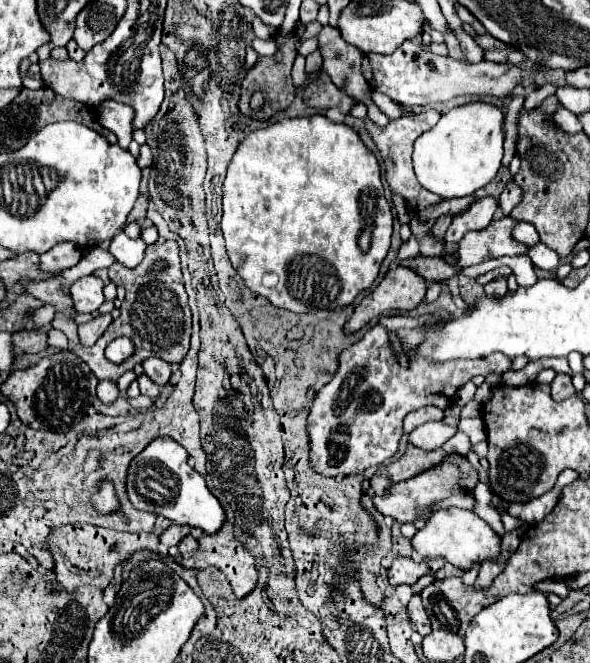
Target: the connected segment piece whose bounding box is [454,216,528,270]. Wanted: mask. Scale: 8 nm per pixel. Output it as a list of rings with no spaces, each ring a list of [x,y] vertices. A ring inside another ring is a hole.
[[[510,216],[492,222],[486,230],[467,232],[459,242],[459,259],[454,266],[466,268],[480,264],[487,260],[502,258],[502,256],[516,256],[528,250],[524,244],[512,238],[512,228],[516,220]]]

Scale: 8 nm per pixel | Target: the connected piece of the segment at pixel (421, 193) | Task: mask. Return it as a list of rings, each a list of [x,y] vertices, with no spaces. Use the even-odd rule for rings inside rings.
[[[428,110],[428,112],[422,112],[422,114],[404,114],[402,118],[392,120],[386,128],[378,128],[376,124],[368,122],[368,118],[364,120],[366,122],[366,128],[368,128],[370,136],[372,136],[372,140],[376,142],[380,154],[384,156],[384,162],[386,162],[386,180],[390,184],[390,190],[394,194],[400,194],[410,204],[412,212],[422,212],[428,206],[440,202],[440,198],[436,198],[436,194],[424,190],[416,182],[416,176],[414,176],[414,170],[412,170],[412,146],[414,146],[416,138],[420,134],[428,132],[438,120],[440,120],[440,114],[436,110]]]

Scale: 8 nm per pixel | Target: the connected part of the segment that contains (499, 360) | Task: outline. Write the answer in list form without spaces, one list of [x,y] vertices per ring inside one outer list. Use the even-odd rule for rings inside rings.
[[[376,324],[370,328],[362,340],[352,344],[340,354],[340,366],[334,378],[316,392],[316,398],[310,406],[308,412],[308,424],[306,424],[306,434],[308,434],[308,444],[310,444],[310,466],[316,474],[320,476],[354,476],[362,474],[370,466],[380,466],[388,458],[392,458],[398,450],[398,442],[402,438],[402,420],[408,412],[414,412],[422,406],[438,406],[440,410],[446,410],[448,406],[454,404],[456,392],[474,376],[488,376],[488,374],[504,374],[512,366],[512,358],[504,354],[490,354],[478,360],[450,360],[450,362],[432,362],[426,358],[418,358],[412,354],[414,348],[418,348],[424,342],[424,330],[408,330],[400,328],[396,330],[396,338],[400,346],[410,352],[406,356],[408,368],[404,370],[398,358],[394,356],[392,346],[388,344],[388,330],[382,324]]]

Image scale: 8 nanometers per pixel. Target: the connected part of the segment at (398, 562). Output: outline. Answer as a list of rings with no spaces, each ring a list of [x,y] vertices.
[[[396,558],[392,562],[392,566],[388,568],[388,582],[392,586],[400,586],[400,584],[416,584],[418,578],[426,576],[426,574],[436,574],[440,568],[444,568],[444,560],[422,560],[422,562],[414,562],[412,558]]]

